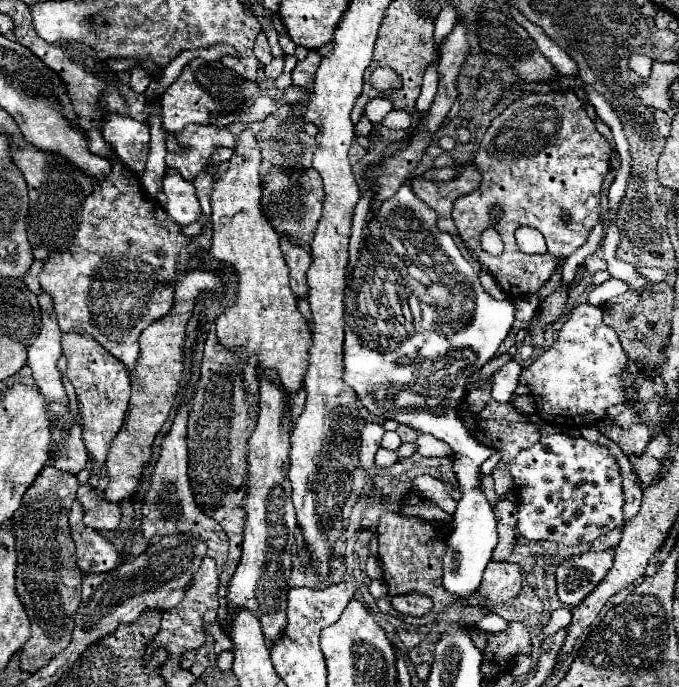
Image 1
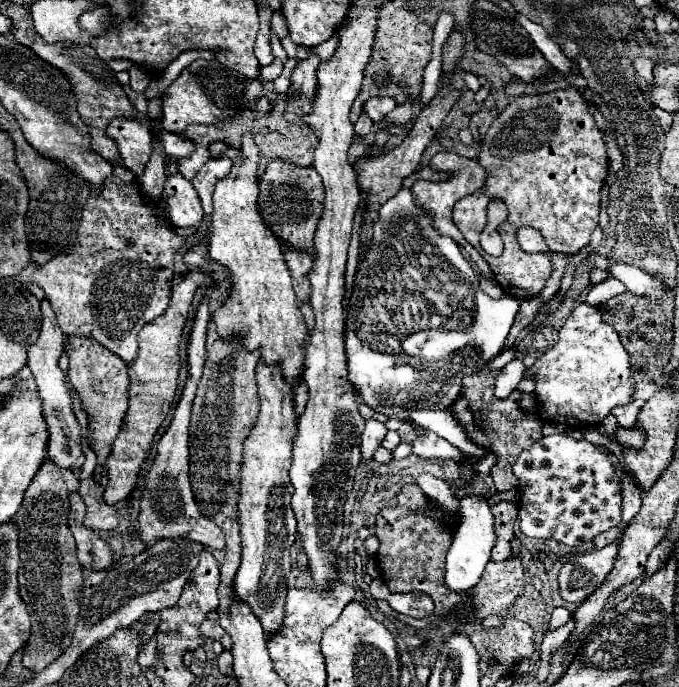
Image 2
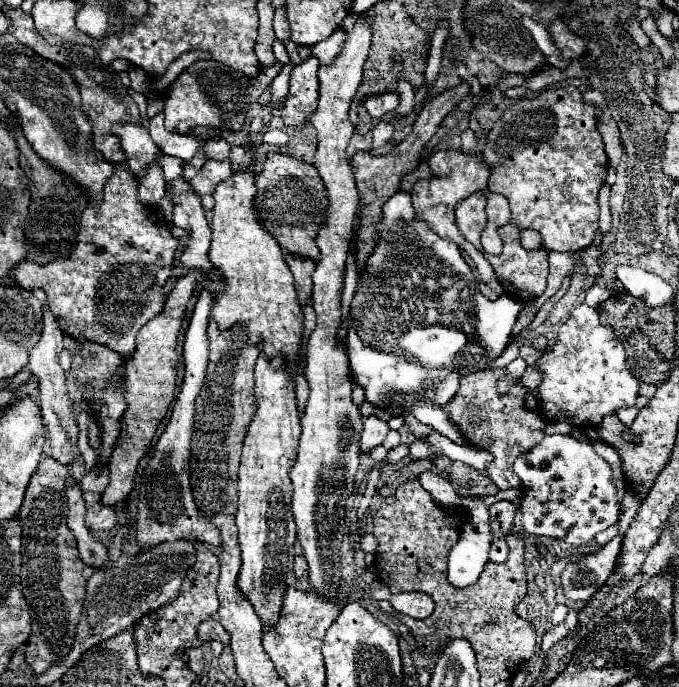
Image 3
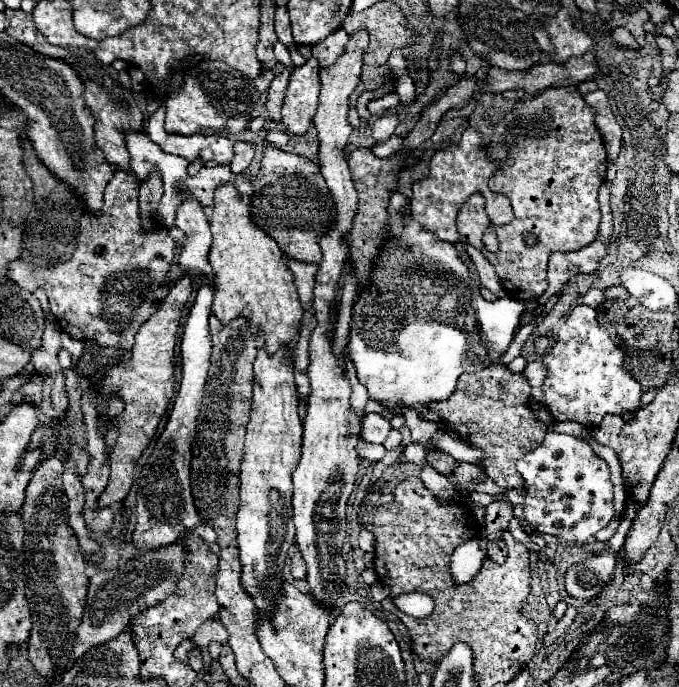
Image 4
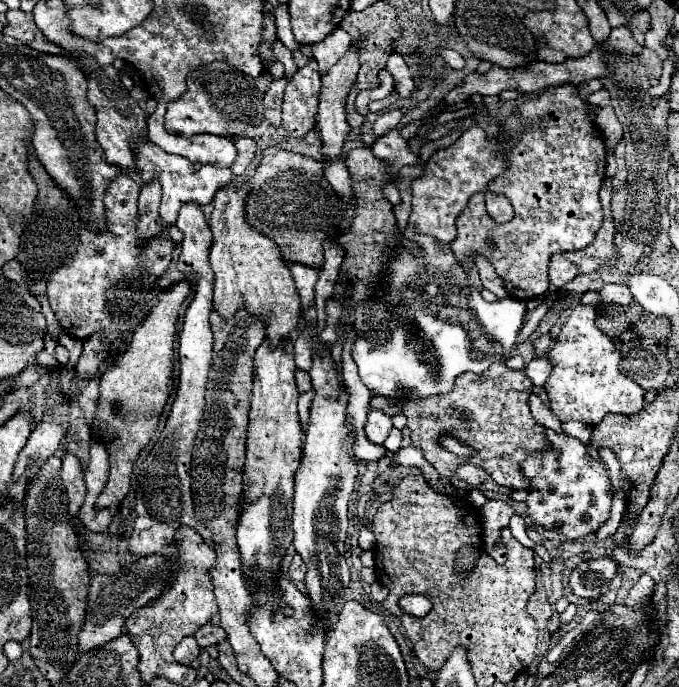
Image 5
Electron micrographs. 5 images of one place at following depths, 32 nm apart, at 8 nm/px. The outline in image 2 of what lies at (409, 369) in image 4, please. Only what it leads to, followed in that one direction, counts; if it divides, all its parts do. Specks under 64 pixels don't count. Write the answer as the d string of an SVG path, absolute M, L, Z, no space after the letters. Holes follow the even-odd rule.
M400 188L392 200L380 208L378 220L372 224L372 240L368 252L362 256L354 290L346 304L346 380L360 392L362 402L374 412L402 422L412 422L436 436L448 440L460 452L474 460L482 460L490 450L472 442L460 422L454 418L450 406L458 400L462 390L462 378L484 370L484 366L500 354L504 340L514 324L518 302L514 298L494 300L480 290L478 276L470 262L464 260L456 242L450 236L442 236L434 230L430 214L416 204L408 188ZM438 292L444 292L446 306L438 304ZM408 296L420 302L420 320L408 310Z

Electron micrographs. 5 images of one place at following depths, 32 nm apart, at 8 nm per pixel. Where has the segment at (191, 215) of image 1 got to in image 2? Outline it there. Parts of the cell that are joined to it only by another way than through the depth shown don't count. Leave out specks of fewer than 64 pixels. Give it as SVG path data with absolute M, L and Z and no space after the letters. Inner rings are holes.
M180 174L168 176L164 182L164 192L162 192L160 200L166 202L170 220L176 226L182 226L182 228L196 226L198 236L208 234L200 200L196 196L196 190L192 188L192 184L186 178L182 178Z

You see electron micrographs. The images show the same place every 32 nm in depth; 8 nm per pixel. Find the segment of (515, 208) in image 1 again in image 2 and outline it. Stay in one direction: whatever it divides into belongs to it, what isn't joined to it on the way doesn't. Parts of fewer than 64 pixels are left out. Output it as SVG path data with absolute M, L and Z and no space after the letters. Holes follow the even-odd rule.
M576 88L524 94L508 104L492 122L476 160L486 170L486 182L480 190L456 202L454 224L488 262L496 282L508 296L518 300L532 298L540 294L552 272L550 252L576 254L590 242L590 234L598 226L600 190L610 172L604 136ZM494 198L502 200L508 208L506 222L498 226L498 234L504 240L504 252L498 258L488 256L480 248L480 232L486 228L486 208ZM522 226L540 230L550 252L528 254L520 250L516 230Z

